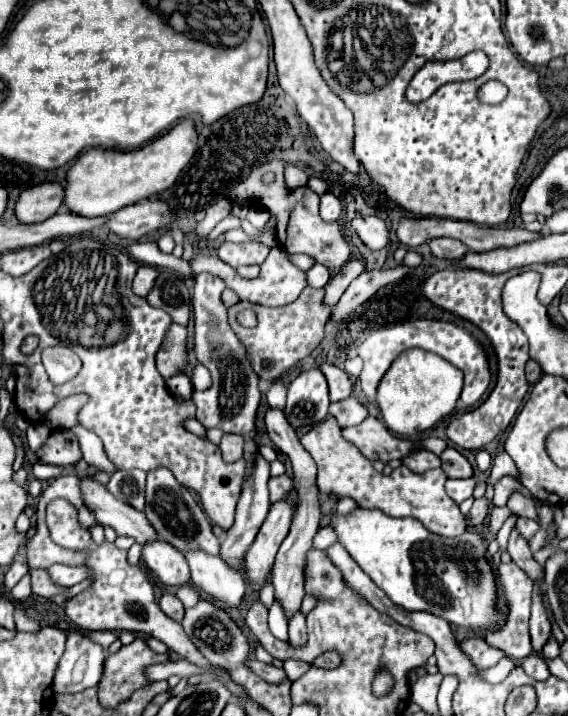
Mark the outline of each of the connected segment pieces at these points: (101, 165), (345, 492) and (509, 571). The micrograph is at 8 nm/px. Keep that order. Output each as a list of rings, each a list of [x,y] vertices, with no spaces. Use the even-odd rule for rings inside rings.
[[[184,119],[162,137],[156,137],[154,141],[134,151],[124,153],[112,149],[90,149],[82,153],[66,171],[64,207],[72,213],[80,213],[82,217],[104,217],[124,205],[150,199],[174,183],[174,179],[196,153],[196,143],[198,135],[194,123]]]
[[[326,417],[322,423],[312,427],[300,439],[300,443],[318,465],[318,489],[324,495],[334,495],[338,499],[350,497],[358,503],[358,507],[380,509],[392,517],[414,517],[426,529],[442,537],[458,537],[468,529],[458,505],[444,491],[448,477],[442,469],[432,469],[424,475],[416,475],[406,465],[400,465],[392,475],[382,475],[374,471],[372,463],[364,459],[358,448],[342,439],[342,429],[332,417]]]
[[[502,563],[496,569],[496,581],[500,585],[500,597],[508,601],[508,615],[506,623],[498,631],[484,631],[482,635],[486,641],[506,653],[506,657],[514,661],[522,661],[532,653],[530,637],[528,637],[528,619],[530,619],[530,599],[532,599],[532,579],[516,565],[516,563]]]

